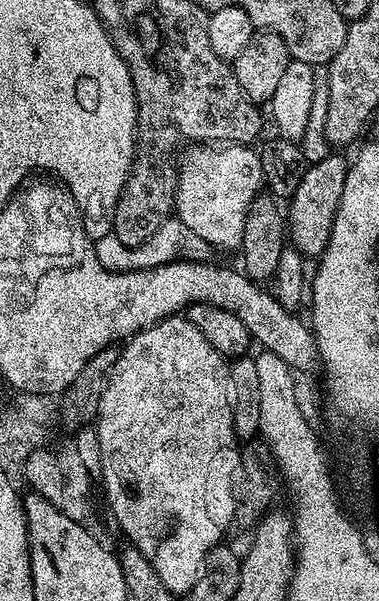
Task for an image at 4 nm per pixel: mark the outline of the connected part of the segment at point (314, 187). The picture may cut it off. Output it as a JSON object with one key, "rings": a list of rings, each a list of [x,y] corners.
{"rings":[[[330,154],[323,161],[309,165],[300,186],[296,186],[296,194],[288,201],[288,240],[304,258],[321,257],[322,251],[328,246],[328,238],[332,238],[332,226],[336,222],[336,210],[340,210],[340,198],[344,198],[344,182],[348,178],[350,164],[342,156]]]}

